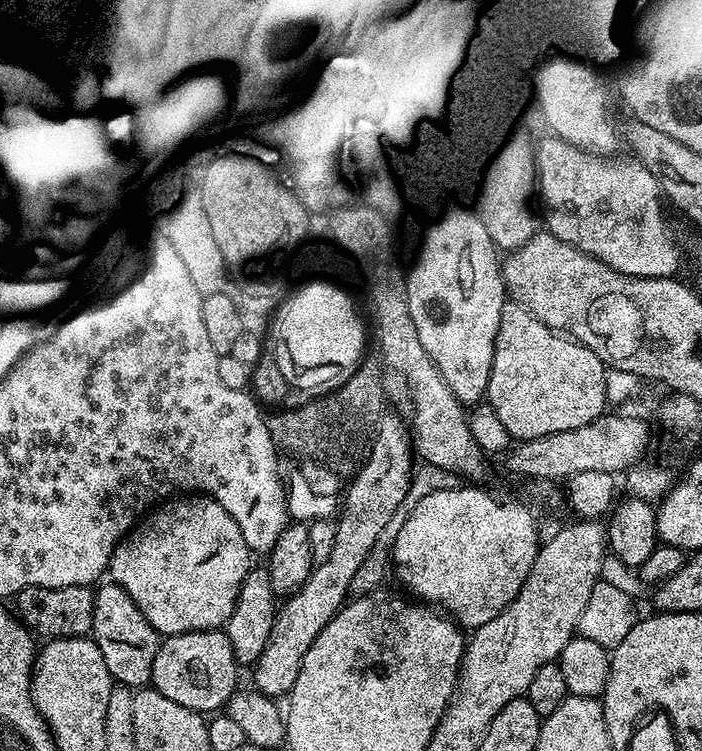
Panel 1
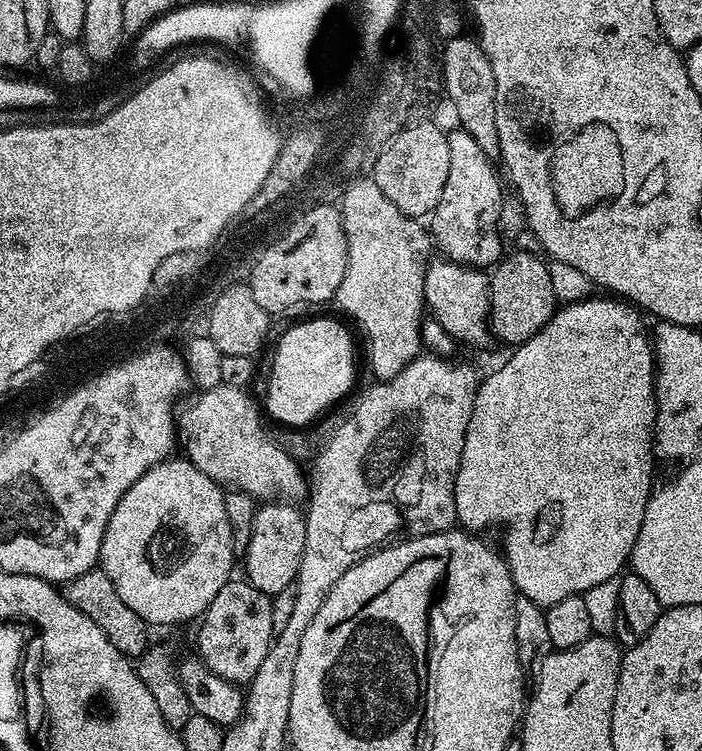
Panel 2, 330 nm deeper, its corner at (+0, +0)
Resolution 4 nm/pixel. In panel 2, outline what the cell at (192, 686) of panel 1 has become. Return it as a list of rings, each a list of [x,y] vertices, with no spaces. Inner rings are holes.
[[[229,579],[228,584],[218,590],[218,598],[210,602],[199,621],[200,637],[196,644],[200,647],[200,659],[211,672],[218,674],[218,678],[237,686],[246,686],[254,674],[258,674],[258,666],[262,666],[262,658],[266,658],[266,650],[272,644],[272,597],[249,584],[247,579],[236,579]]]

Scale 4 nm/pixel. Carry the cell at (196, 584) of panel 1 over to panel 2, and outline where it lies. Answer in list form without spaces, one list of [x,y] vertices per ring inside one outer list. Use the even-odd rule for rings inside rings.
[[[187,458],[176,459],[163,460],[146,470],[146,474],[122,494],[114,514],[110,514],[98,561],[99,567],[114,582],[114,590],[118,590],[122,602],[152,626],[184,624],[203,617],[210,602],[218,598],[218,590],[222,590],[233,575],[232,531],[224,505],[225,489],[206,478]]]

